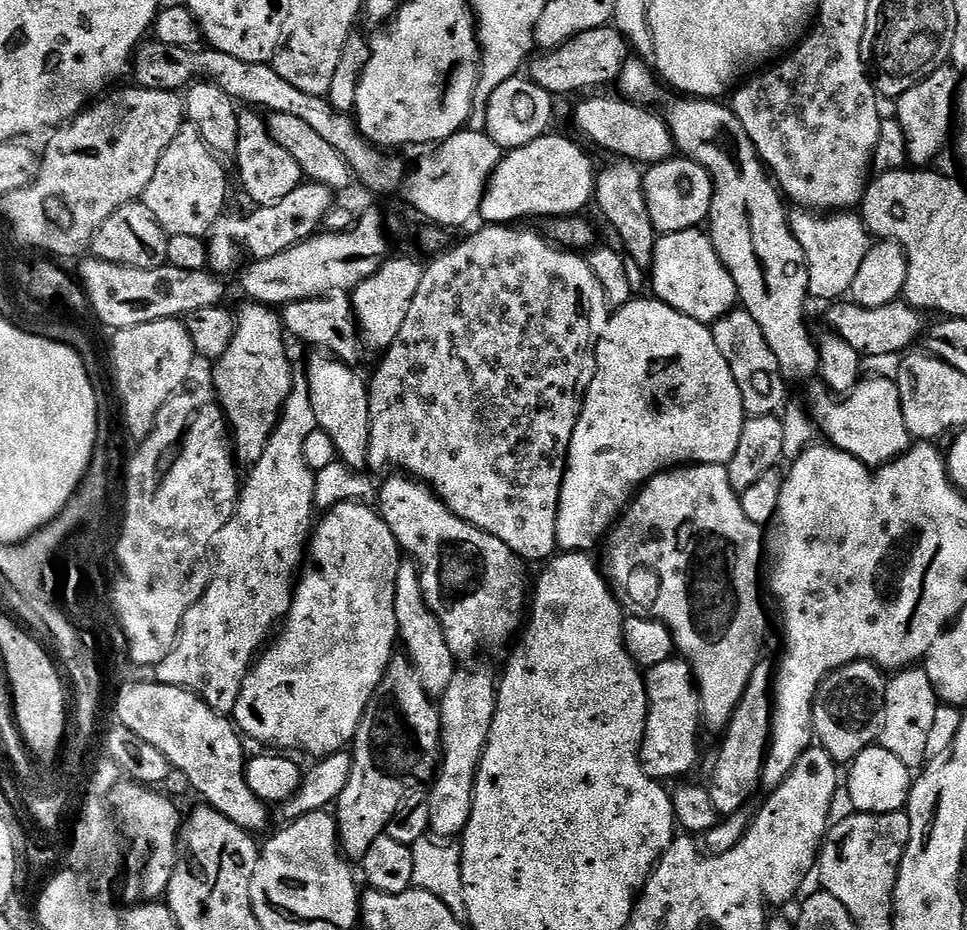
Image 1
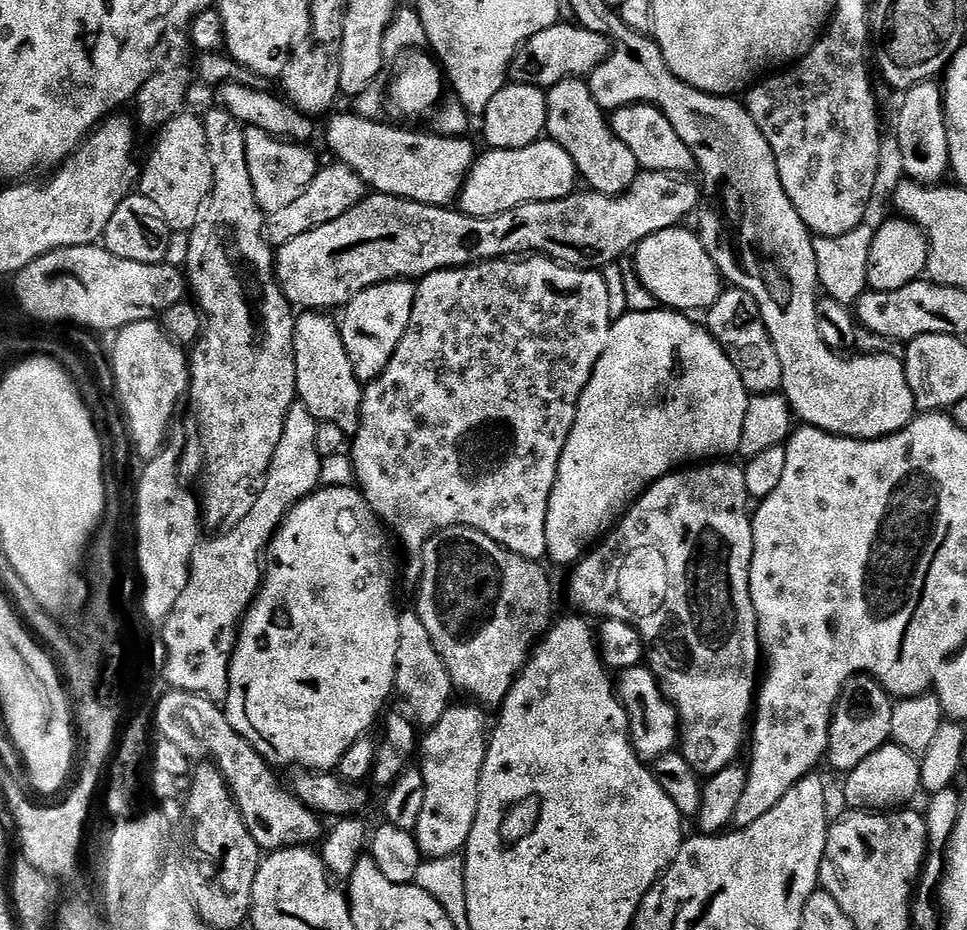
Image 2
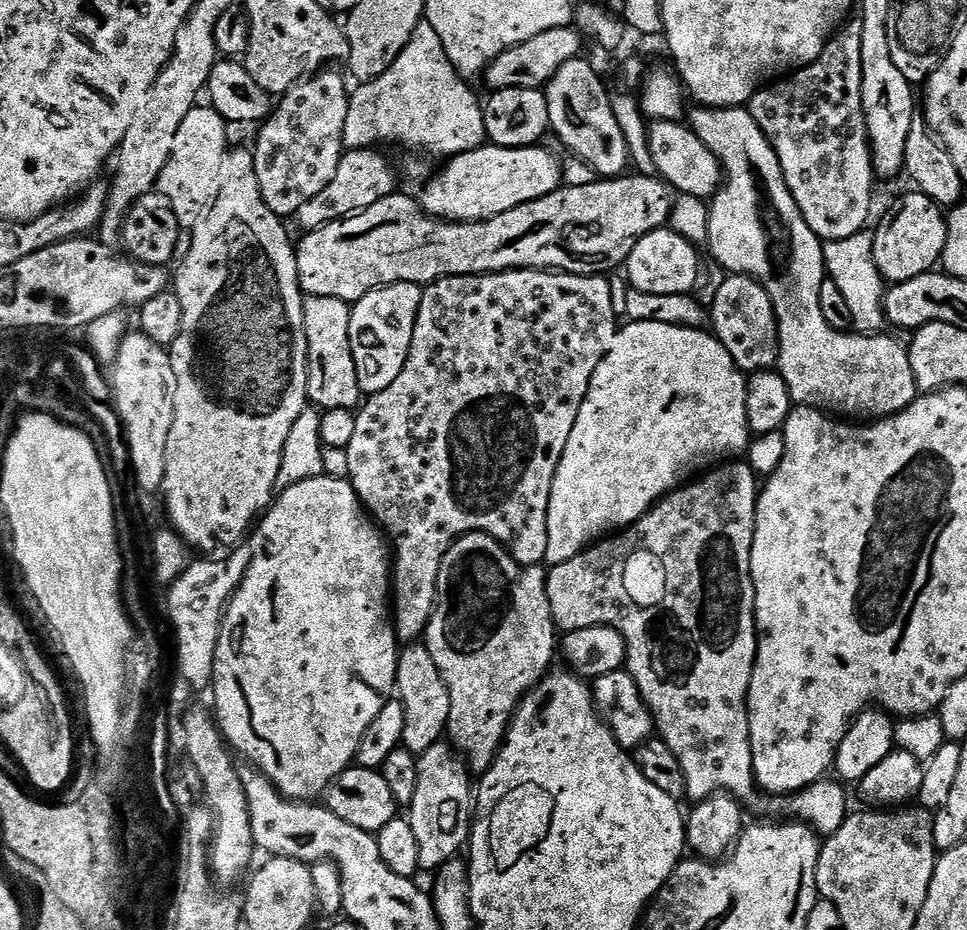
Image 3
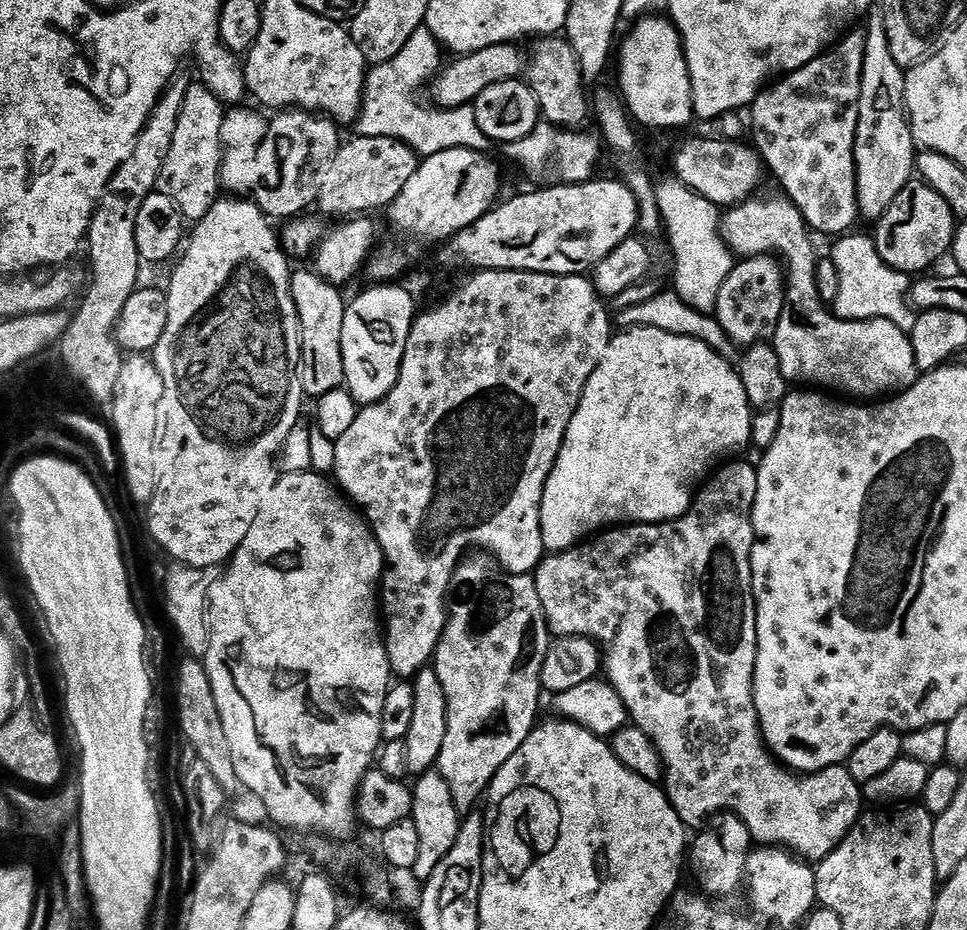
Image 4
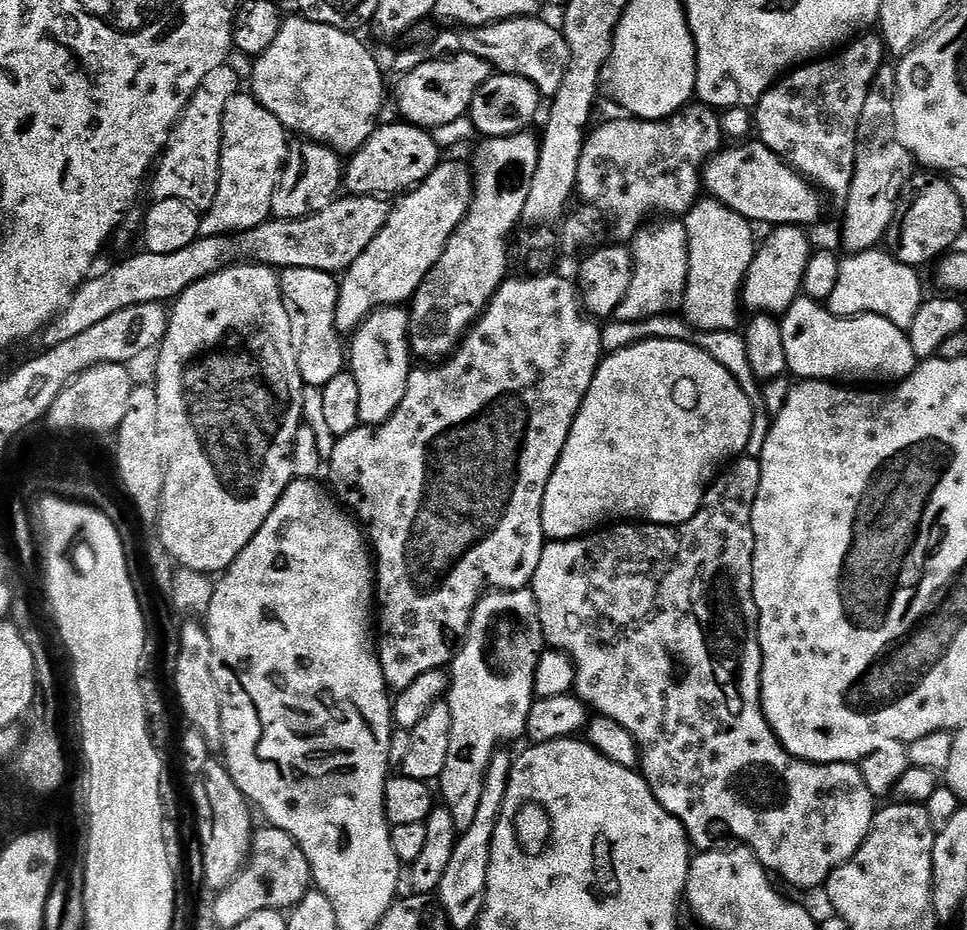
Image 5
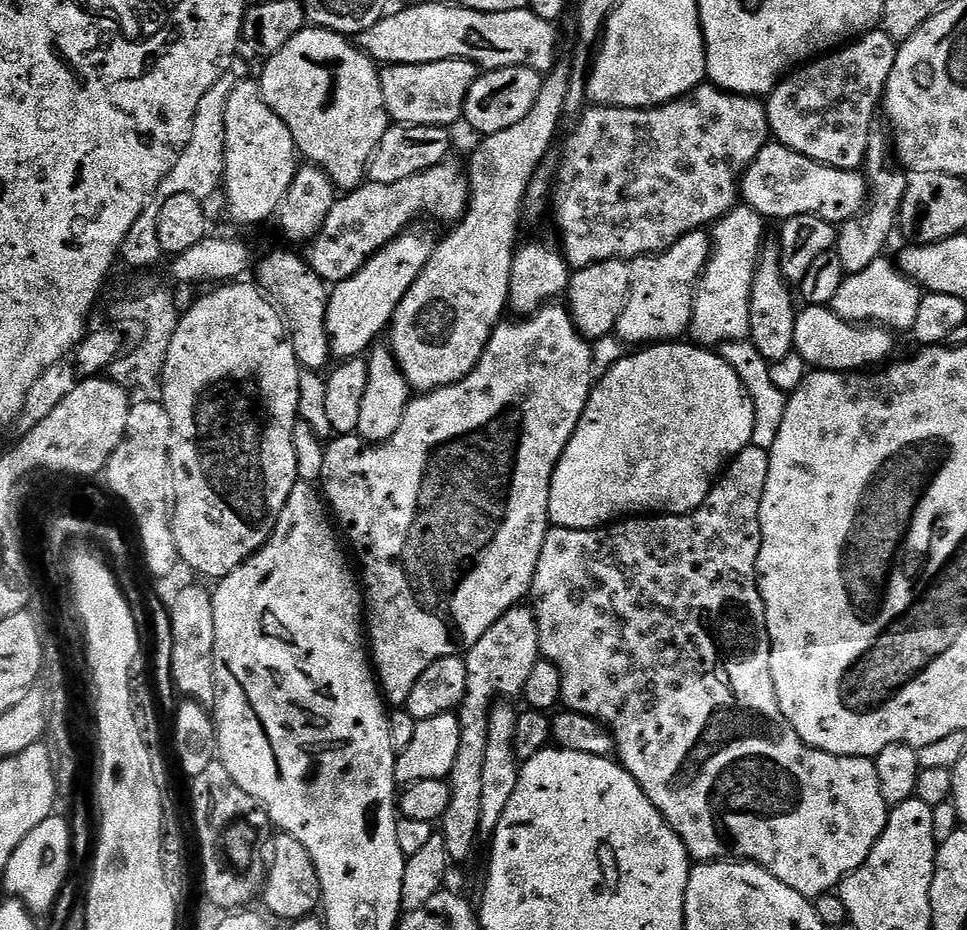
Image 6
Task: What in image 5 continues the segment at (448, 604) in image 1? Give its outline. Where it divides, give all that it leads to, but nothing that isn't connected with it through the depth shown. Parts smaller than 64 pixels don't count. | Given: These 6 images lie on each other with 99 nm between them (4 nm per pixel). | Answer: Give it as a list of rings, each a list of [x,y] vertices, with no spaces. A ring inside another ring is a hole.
[[[531,587],[518,590],[489,590],[476,601],[468,622],[468,634],[457,647],[450,665],[450,679],[446,703],[450,706],[450,750],[446,754],[446,766],[438,781],[438,796],[443,807],[450,810],[457,833],[470,830],[478,815],[478,802],[482,799],[482,786],[490,758],[501,746],[523,737],[528,731],[530,706],[535,690],[535,670],[539,658],[546,649],[544,631],[540,621],[538,602]]]

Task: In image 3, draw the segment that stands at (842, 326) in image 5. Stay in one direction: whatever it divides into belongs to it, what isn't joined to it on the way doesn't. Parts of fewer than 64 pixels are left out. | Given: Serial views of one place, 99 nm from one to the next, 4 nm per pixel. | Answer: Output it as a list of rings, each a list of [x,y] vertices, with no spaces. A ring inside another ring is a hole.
[[[703,106],[693,107],[687,115],[687,123],[692,129],[694,135],[707,146],[714,154],[714,158],[718,158],[722,169],[722,187],[715,196],[711,197],[708,204],[709,214],[709,230],[706,248],[712,251],[712,256],[717,260],[719,267],[728,274],[743,274],[757,280],[759,284],[766,290],[766,294],[772,300],[772,305],[776,311],[776,329],[778,330],[778,342],[780,343],[780,358],[778,361],[778,371],[780,377],[786,382],[786,386],[790,390],[793,401],[797,405],[805,408],[818,408],[822,412],[835,414],[840,418],[855,418],[860,422],[871,422],[873,420],[882,420],[885,416],[893,416],[902,410],[909,408],[916,401],[918,389],[914,382],[914,370],[910,367],[910,358],[908,357],[908,349],[902,343],[899,344],[894,337],[889,334],[861,334],[855,330],[839,332],[830,326],[830,322],[826,322],[826,318],[822,318],[822,306],[818,302],[818,291],[810,290],[808,292],[808,280],[819,282],[825,279],[824,271],[824,244],[819,236],[814,234],[814,230],[810,230],[810,226],[806,226],[806,222],[802,218],[802,214],[798,210],[798,206],[794,202],[794,198],[790,194],[790,190],[786,186],[786,178],[782,174],[782,166],[778,162],[778,154],[770,146],[770,142],[762,134],[762,130],[754,121],[750,111],[745,107],[739,108],[705,108]]]

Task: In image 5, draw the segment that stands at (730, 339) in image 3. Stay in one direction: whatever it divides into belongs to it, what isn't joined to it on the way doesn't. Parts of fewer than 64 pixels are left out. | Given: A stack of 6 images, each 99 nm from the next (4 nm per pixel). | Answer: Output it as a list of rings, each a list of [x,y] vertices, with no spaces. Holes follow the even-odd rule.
[[[782,224],[771,229],[768,237],[759,241],[749,272],[745,275],[740,299],[745,309],[752,314],[767,314],[779,317],[788,307],[801,299],[804,290],[804,275],[810,262],[814,245],[805,229],[798,224]]]

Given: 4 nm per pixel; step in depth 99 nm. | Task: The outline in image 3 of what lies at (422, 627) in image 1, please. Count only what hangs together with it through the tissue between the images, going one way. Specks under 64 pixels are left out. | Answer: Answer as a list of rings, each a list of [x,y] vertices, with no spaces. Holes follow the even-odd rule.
[[[412,642],[405,648],[408,649],[400,652],[400,661],[396,664],[394,692],[404,703],[406,712],[403,747],[413,754],[419,754],[445,739],[450,718],[450,690],[446,690],[446,682],[442,682],[442,674],[438,674],[438,666],[434,666],[434,658],[430,658],[428,647]]]

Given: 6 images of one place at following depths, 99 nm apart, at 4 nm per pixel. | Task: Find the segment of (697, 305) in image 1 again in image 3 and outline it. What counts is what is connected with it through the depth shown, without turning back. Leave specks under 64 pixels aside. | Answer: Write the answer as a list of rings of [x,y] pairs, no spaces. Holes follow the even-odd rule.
[[[668,226],[656,228],[638,238],[634,250],[630,250],[626,261],[626,279],[635,291],[642,294],[689,295],[701,283],[700,256],[696,252],[697,245],[683,238],[682,234],[673,232]]]

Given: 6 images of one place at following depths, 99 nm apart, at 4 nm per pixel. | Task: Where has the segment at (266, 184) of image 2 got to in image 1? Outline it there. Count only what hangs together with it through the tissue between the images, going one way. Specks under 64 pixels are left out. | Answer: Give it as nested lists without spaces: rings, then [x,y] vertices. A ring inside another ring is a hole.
[[[244,110],[238,116],[238,146],[234,163],[240,167],[240,184],[244,192],[256,206],[282,202],[286,194],[291,194],[302,183],[302,173],[298,162],[274,142],[274,138],[268,133],[265,117],[256,110]]]

